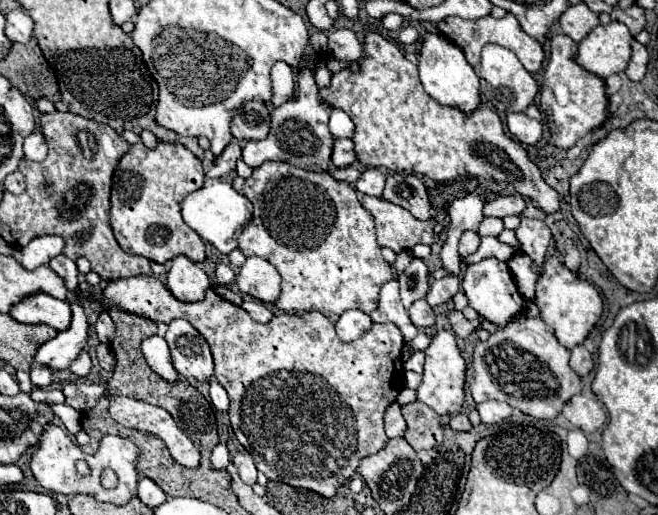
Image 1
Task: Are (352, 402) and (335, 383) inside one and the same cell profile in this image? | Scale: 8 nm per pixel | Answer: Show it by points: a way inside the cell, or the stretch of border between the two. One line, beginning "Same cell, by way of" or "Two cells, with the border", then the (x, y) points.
Same cell, by way of (345, 390)

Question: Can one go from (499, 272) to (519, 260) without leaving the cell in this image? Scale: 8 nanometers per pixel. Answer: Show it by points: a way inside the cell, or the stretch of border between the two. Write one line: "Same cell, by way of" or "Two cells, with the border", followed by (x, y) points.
Two cells, with the border (507, 262), (507, 265), (509, 266), (509, 271), (512, 273), (513, 279), (516, 281), (517, 289), (520, 290), (521, 295), (526, 300)

